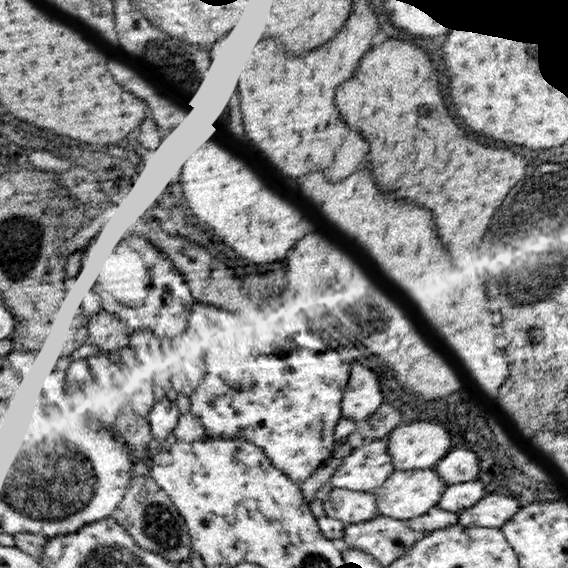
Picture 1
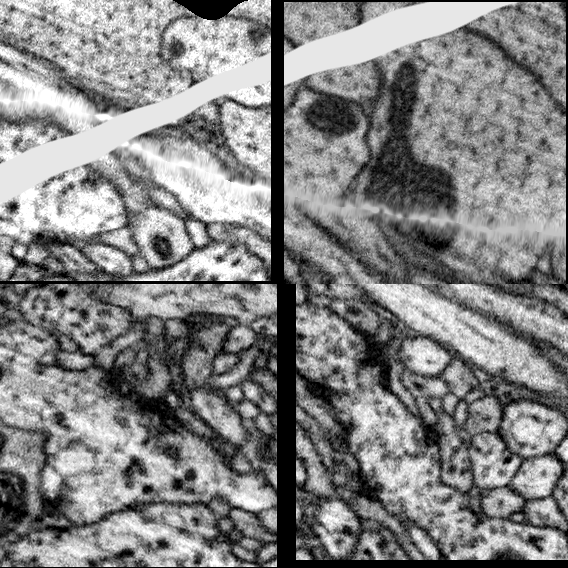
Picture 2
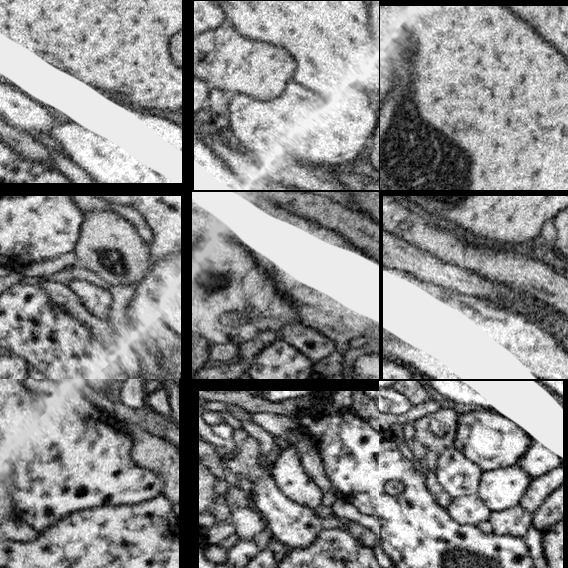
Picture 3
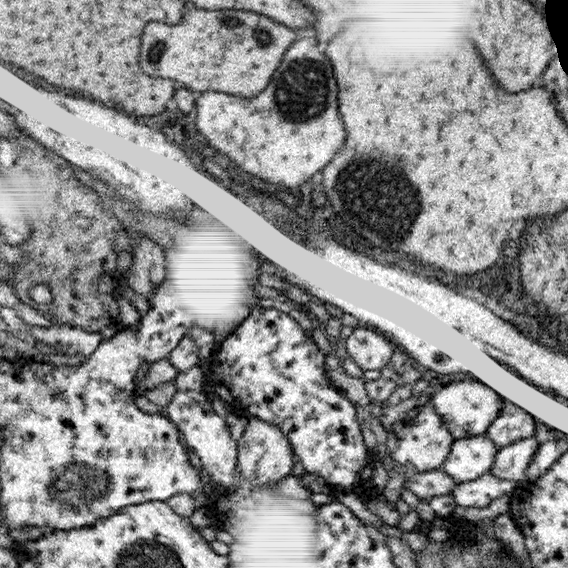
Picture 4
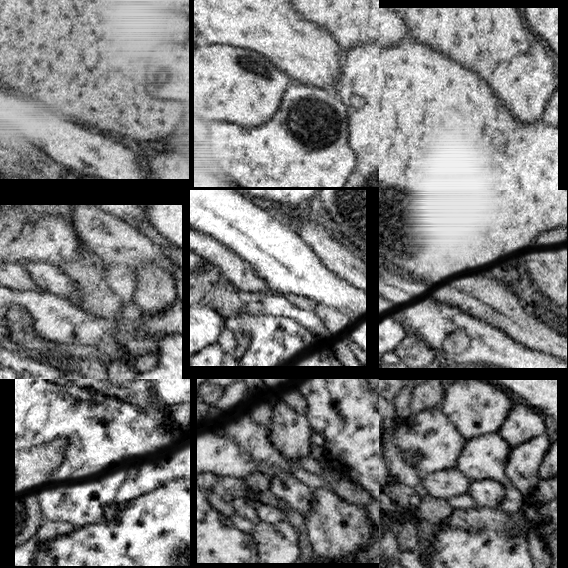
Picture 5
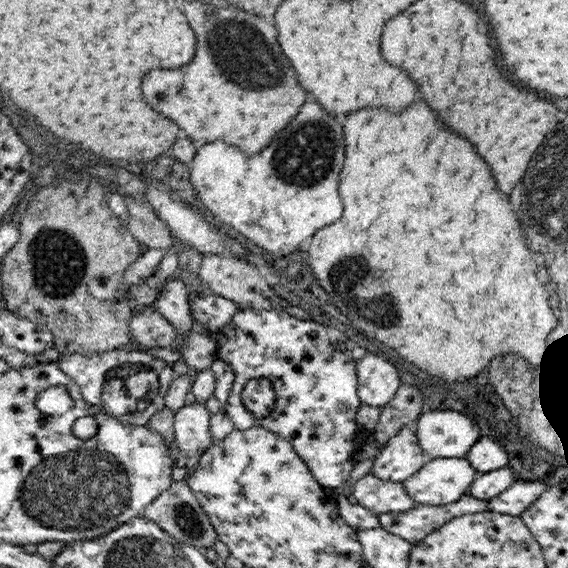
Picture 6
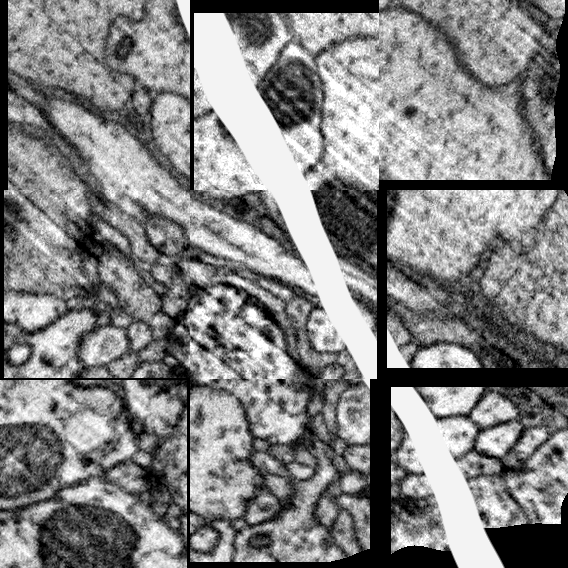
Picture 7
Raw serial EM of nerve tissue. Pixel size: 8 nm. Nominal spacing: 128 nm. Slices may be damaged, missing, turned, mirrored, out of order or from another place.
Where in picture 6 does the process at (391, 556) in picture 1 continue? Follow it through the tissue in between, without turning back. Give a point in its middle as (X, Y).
(421, 521)

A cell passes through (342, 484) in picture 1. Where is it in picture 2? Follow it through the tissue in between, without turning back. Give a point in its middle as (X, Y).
(494, 465)

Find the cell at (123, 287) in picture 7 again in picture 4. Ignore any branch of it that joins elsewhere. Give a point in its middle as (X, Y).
(151, 268)

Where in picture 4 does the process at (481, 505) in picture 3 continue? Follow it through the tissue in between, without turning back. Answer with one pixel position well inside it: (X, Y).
(427, 484)

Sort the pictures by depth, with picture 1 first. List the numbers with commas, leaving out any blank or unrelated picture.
1, 6, 7, 4, 5, 2, 3

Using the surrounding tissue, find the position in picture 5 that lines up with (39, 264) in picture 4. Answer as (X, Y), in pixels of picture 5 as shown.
(49, 307)

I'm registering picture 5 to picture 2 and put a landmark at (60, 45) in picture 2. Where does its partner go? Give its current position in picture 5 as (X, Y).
(52, 75)

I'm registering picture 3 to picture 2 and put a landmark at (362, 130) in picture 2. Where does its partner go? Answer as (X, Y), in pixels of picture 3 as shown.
(367, 105)

